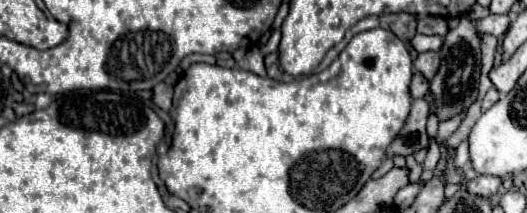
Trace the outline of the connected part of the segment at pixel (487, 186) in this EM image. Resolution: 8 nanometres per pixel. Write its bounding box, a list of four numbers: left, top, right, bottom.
[465,175,501,197]

